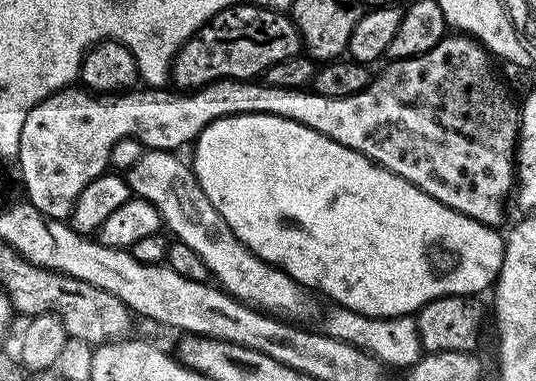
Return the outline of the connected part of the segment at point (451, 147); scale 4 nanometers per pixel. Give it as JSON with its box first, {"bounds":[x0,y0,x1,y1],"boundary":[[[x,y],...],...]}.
{"bounds":[16,33,520,228],"boundary":[[[450,33],[435,47],[428,49],[428,53],[420,53],[420,57],[396,59],[387,62],[385,65],[387,67],[379,75],[377,72],[371,78],[367,87],[360,89],[360,93],[352,93],[352,97],[324,97],[313,89],[280,88],[279,85],[270,85],[252,79],[218,79],[214,83],[209,83],[207,87],[189,93],[183,93],[177,89],[141,89],[142,91],[131,89],[113,95],[103,95],[85,90],[78,85],[63,87],[55,95],[49,95],[44,101],[40,101],[40,105],[31,109],[28,113],[28,121],[24,121],[24,133],[20,133],[20,149],[16,156],[16,164],[18,163],[19,169],[22,170],[22,187],[26,190],[25,202],[31,203],[40,213],[46,214],[49,218],[69,220],[80,193],[84,193],[85,187],[92,185],[92,181],[96,181],[96,177],[107,174],[110,165],[108,153],[112,153],[112,145],[116,145],[116,141],[120,141],[120,137],[136,137],[148,149],[177,152],[182,149],[178,147],[184,146],[185,143],[186,146],[193,144],[199,133],[208,125],[212,125],[212,121],[217,119],[223,119],[229,115],[275,115],[276,117],[284,117],[288,121],[296,121],[300,125],[304,125],[308,129],[312,129],[316,133],[320,133],[364,157],[368,157],[384,169],[404,177],[404,181],[416,185],[424,193],[428,193],[428,197],[448,205],[448,209],[456,209],[460,213],[480,221],[485,227],[501,228],[501,223],[506,219],[506,198],[509,195],[511,198],[516,187],[516,152],[518,149],[520,107],[516,99],[514,103],[509,89],[502,84],[502,79],[498,76],[497,69],[494,68],[496,66],[495,60],[490,52],[477,39],[472,39],[470,36],[461,33]]]}

